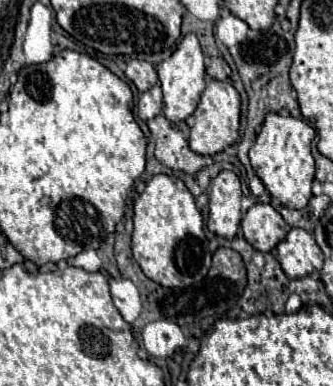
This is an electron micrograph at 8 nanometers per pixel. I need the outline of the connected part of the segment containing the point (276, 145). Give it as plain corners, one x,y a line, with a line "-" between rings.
268,113
262,131
258,133
252,149
250,149
250,163
256,175
266,185
268,193
282,201
288,209
302,209
308,205
312,197
312,181
314,181
314,159
310,153
310,145
316,131
302,119
294,119
292,115
278,115

